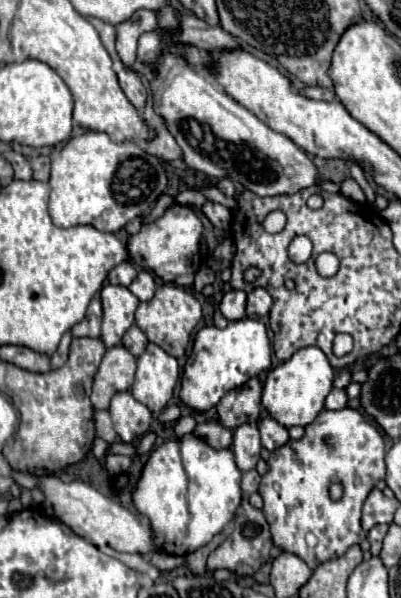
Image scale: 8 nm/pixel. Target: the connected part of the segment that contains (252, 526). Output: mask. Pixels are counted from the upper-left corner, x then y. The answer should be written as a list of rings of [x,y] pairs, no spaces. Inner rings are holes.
[[[244,497],[240,511],[234,517],[232,533],[218,549],[214,549],[208,555],[208,569],[212,569],[212,571],[214,569],[230,569],[230,571],[236,571],[240,575],[254,575],[264,563],[270,561],[270,547],[272,547],[272,537],[270,537],[264,513],[260,509],[252,507],[248,503],[248,499]]]

